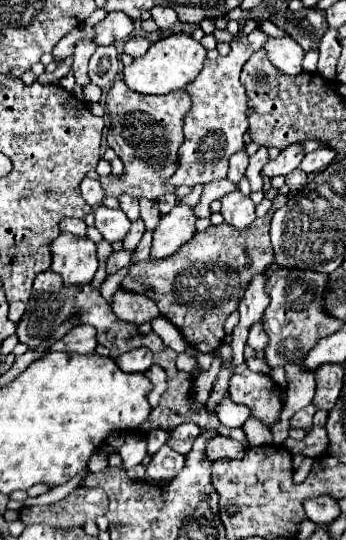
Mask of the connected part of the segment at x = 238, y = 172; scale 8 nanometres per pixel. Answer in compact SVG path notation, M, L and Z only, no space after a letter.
M242 149L242 151L238 151L236 155L232 155L232 159L230 159L230 171L228 171L228 177L226 177L226 179L232 181L234 185L238 185L240 179L244 177L246 167L248 167L248 155L246 155L246 151Z

